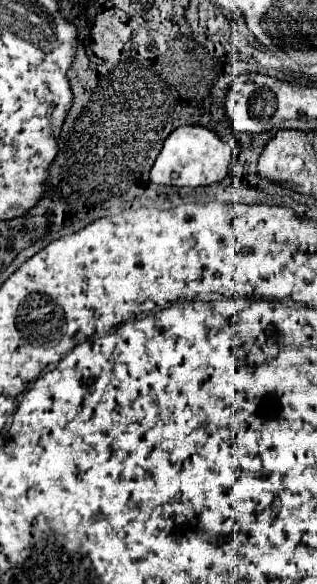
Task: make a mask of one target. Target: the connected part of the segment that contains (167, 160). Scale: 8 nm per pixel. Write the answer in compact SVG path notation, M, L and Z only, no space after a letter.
M185 125L171 131L155 165L151 169L151 181L157 185L175 185L175 187L199 187L213 185L223 181L229 175L231 163L231 145L223 143L215 131L203 125Z

